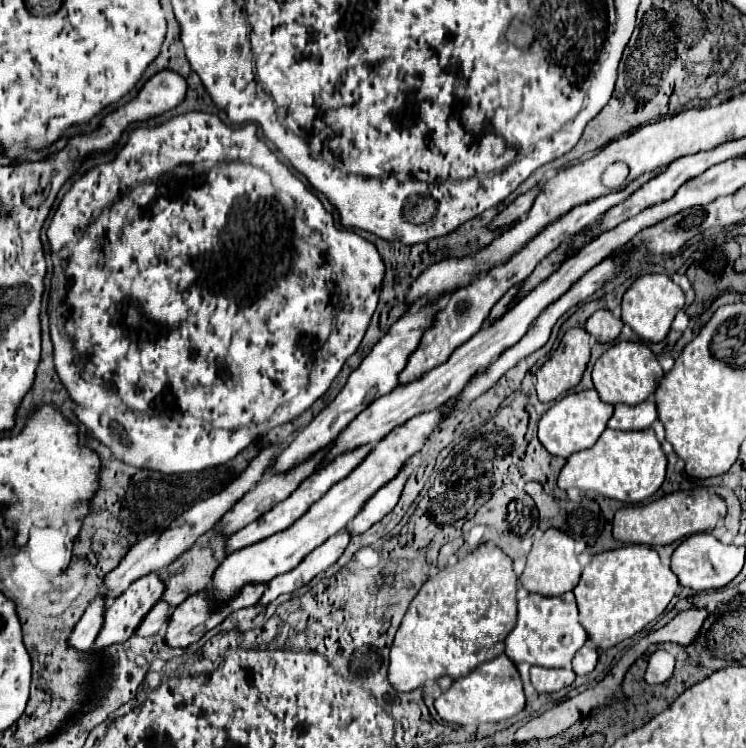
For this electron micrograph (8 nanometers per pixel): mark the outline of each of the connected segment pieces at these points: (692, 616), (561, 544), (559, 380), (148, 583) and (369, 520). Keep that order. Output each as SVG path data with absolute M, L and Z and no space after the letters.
M703 609L681 611L671 623L667 623L665 627L649 633L649 635L643 639L645 651L647 651L649 645L667 643L667 641L673 641L673 643L679 643L679 645L689 645L689 643L695 639L695 635L699 633L705 617L707 617L707 611L703 611Z
M547 529L543 533L543 537L533 543L533 549L527 555L527 567L525 567L523 575L519 577L523 587L529 593L541 593L547 597L555 597L555 595L573 591L581 579L581 565L577 561L573 547L575 547L575 541L569 535L565 535L559 529Z
M569 329L563 335L557 351L537 371L537 395L539 401L551 403L579 385L583 371L589 363L591 345L585 329Z
M159 573L133 581L131 587L107 609L105 625L95 641L95 647L107 649L113 643L125 643L131 635L135 635L139 619L143 619L143 615L159 603L159 595L163 595L163 579L159 579Z
M405 467L403 471L393 479L389 481L385 487L381 487L363 507L363 511L347 525L347 529L353 533L353 535L361 535L365 533L373 523L381 521L399 501L399 495L401 495L401 489L403 489L403 483L405 483Z

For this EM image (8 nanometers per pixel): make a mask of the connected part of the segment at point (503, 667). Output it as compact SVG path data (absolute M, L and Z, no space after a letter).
M499 655L493 661L479 665L467 677L457 679L439 699L435 699L435 709L439 717L447 723L459 725L477 725L487 721L501 721L517 715L525 707L525 693L519 671L507 655Z

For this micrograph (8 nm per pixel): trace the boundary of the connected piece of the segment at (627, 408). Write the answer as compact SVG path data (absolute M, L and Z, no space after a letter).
M647 399L635 407L631 405L615 405L615 413L609 419L607 427L609 429L621 429L621 431L631 431L631 429L647 429L651 423L657 419L657 407L653 399Z

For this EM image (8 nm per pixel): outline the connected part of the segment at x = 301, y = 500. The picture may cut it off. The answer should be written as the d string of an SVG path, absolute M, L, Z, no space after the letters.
M357 447L355 451L345 451L343 455L339 455L339 459L335 459L335 463L329 463L327 467L323 467L323 471L315 471L315 475L307 477L297 487L297 491L293 491L283 503L277 503L271 511L267 511L259 519L255 519L255 523L249 523L247 527L243 527L243 531L237 531L235 535L231 535L231 539L227 541L227 551L231 553L231 551L243 549L247 545L259 543L259 541L263 541L263 539L267 539L267 537L271 537L271 535L275 535L275 533L285 531L287 527L291 527L291 523L295 523L295 519L303 517L303 513L307 513L307 509L329 491L329 487L333 487L337 481L341 481L343 477L347 477L367 457L369 451L371 451L371 447Z

